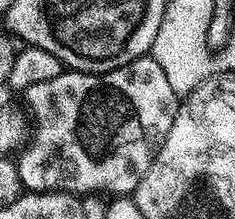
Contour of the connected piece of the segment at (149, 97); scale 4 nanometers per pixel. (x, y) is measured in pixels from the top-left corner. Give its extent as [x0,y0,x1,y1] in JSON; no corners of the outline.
[18,55,178,195]

